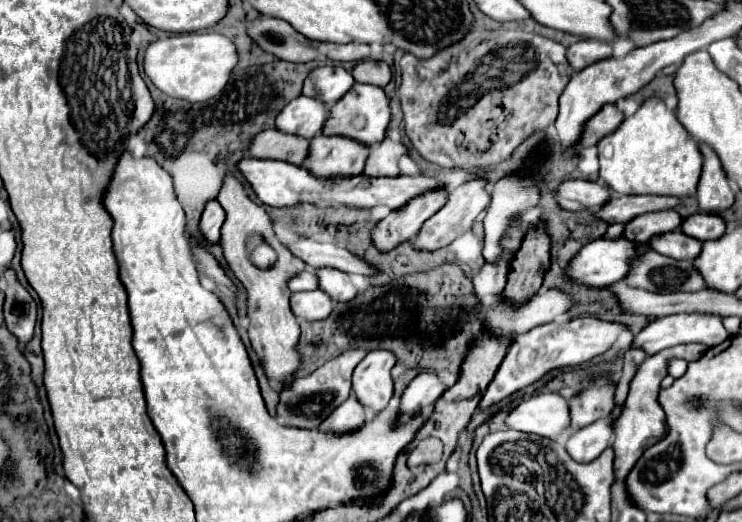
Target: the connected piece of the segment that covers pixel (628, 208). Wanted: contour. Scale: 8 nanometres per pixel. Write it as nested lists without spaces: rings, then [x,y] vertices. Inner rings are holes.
[[[619,195],[607,201],[607,207],[601,207],[593,215],[605,223],[627,223],[635,215],[649,211],[673,209],[677,197],[659,197],[659,195]]]

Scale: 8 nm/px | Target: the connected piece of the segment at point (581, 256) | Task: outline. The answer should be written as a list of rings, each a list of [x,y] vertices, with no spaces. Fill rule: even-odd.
[[[623,237],[615,239],[615,241],[607,241],[607,239],[595,239],[591,243],[587,243],[585,247],[581,247],[579,253],[575,253],[575,257],[569,259],[567,267],[563,269],[563,275],[577,283],[577,285],[587,285],[587,287],[607,287],[615,281],[621,281],[627,271],[629,271],[629,261],[631,257],[635,257],[639,253],[639,249],[647,249],[647,243],[631,243]]]

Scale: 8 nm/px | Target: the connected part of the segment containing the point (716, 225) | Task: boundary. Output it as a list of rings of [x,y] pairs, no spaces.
[[[697,213],[697,215],[685,217],[679,231],[699,241],[711,241],[711,239],[719,239],[725,233],[725,223],[717,215]]]

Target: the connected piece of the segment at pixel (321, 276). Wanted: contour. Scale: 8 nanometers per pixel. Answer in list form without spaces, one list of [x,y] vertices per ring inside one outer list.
[[[321,267],[315,269],[315,277],[319,279],[319,289],[331,295],[333,301],[351,301],[357,295],[357,287],[351,283],[349,275],[339,269]]]

